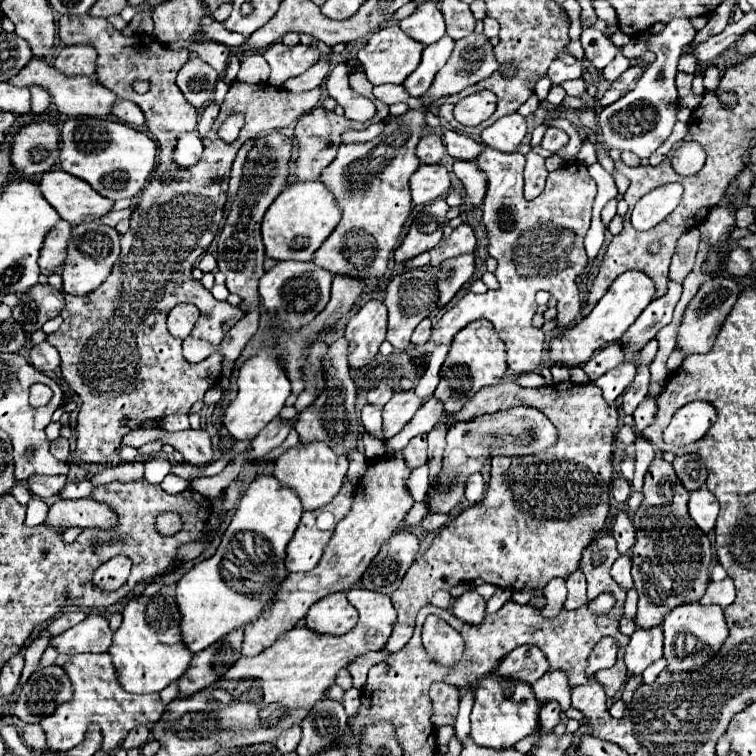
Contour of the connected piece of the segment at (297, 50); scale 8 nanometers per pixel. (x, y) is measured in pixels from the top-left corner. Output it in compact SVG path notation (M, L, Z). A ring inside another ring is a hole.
M281 42L269 46L265 50L265 60L271 66L269 84L281 86L285 80L303 74L307 68L311 68L319 60L319 50L313 46L285 46Z

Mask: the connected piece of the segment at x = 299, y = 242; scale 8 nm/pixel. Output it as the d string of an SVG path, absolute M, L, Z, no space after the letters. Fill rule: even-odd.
M295 182L277 196L261 222L265 254L275 260L307 262L313 258L313 252L323 244L323 240L333 232L339 220L341 210L333 194L323 186L323 182Z

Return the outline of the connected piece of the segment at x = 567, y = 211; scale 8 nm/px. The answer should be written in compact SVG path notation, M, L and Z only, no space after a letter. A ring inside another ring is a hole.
M489 146L483 148L475 164L487 176L487 194L483 200L483 224L489 236L489 254L497 260L497 270L493 272L499 288L487 290L485 294L467 292L453 308L449 308L433 328L431 340L435 344L449 346L453 336L465 328L469 322L487 318L499 338L505 342L507 362L515 374L535 372L543 358L543 332L531 326L533 312L537 310L535 292L549 290L557 298L557 328L569 328L579 312L581 300L575 278L587 266L587 254L583 238L591 222L591 206L597 194L597 184L589 176L587 166L567 164L550 172L543 192L535 200L523 196L523 168L525 156L505 154ZM569 268L569 276L559 276Z

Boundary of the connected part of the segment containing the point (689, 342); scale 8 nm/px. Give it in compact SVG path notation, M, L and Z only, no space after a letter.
M713 276L705 284L701 284L697 294L689 302L689 306L685 310L685 316L683 316L683 322L681 322L679 330L677 330L677 348L683 350L683 356L693 354L693 352L703 354L703 352L711 350L711 346L713 346L725 318L729 316L731 308L737 302L739 292L741 292L741 288L731 276Z

